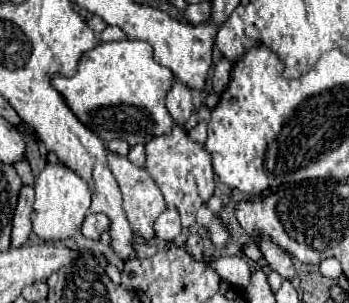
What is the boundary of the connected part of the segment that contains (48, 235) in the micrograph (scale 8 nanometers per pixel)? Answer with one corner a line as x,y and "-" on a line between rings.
48,164
36,178
34,190
36,190
36,200
34,200
34,210
30,216
34,234
46,242
72,238
76,230
82,226
84,216
88,214
88,206
90,206
88,184
64,164

